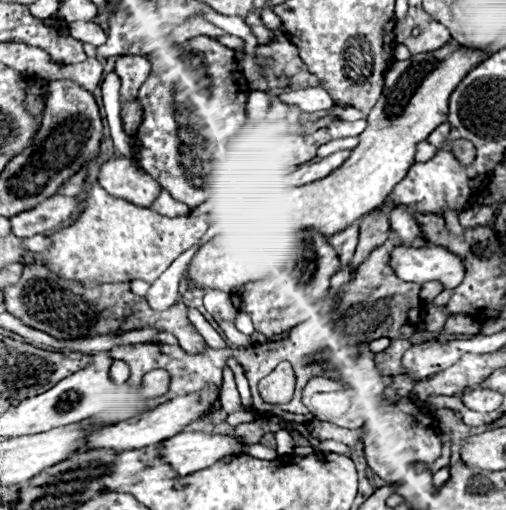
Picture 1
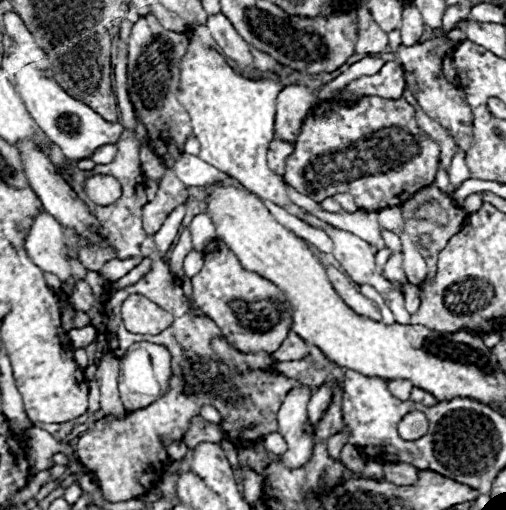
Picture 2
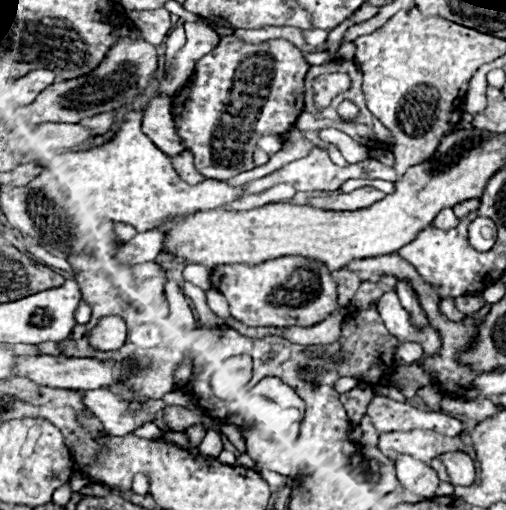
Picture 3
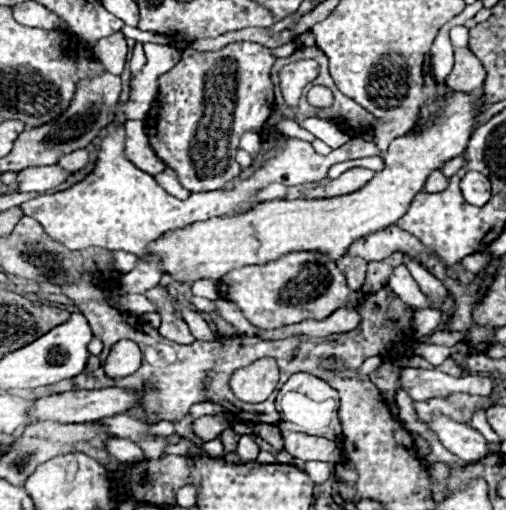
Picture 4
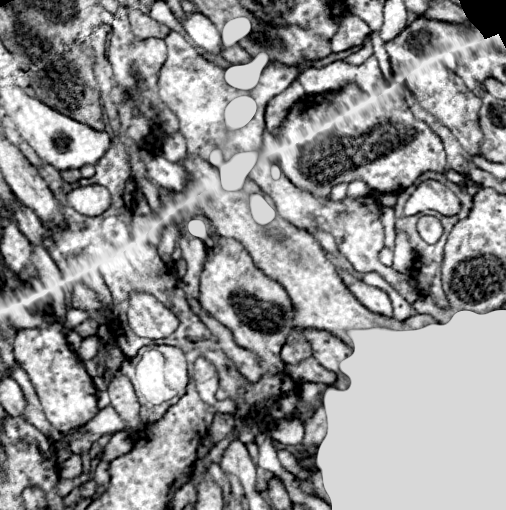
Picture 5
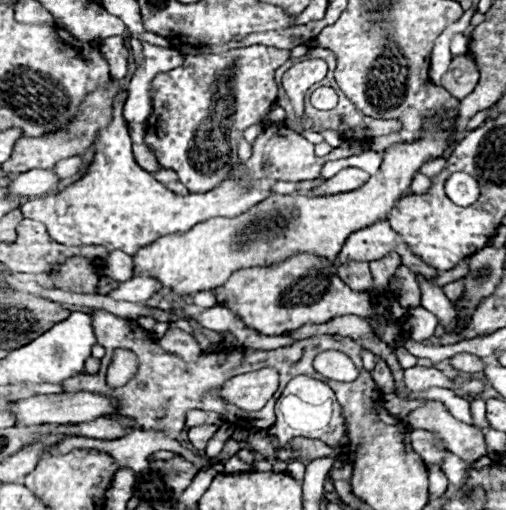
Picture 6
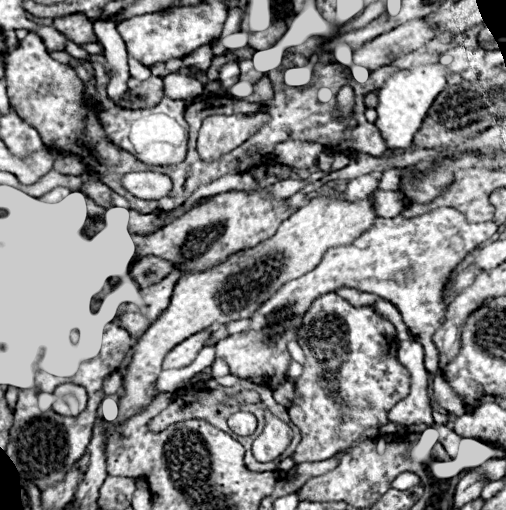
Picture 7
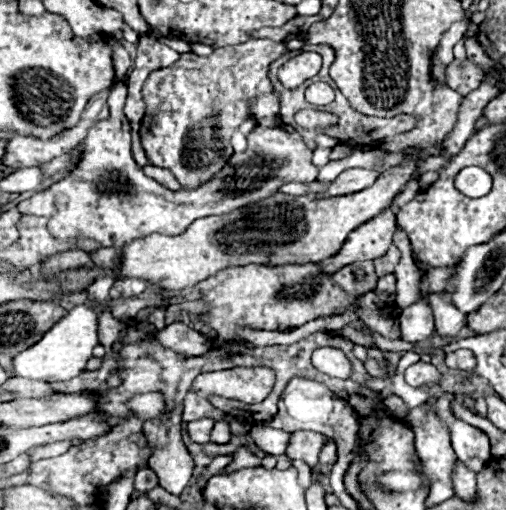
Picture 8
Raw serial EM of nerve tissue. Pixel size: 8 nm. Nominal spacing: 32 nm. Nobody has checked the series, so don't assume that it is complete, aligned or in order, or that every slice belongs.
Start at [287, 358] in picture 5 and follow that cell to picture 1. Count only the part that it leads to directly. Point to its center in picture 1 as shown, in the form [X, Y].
[346, 241]

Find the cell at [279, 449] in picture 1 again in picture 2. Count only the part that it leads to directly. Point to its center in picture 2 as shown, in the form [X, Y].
[78, 339]

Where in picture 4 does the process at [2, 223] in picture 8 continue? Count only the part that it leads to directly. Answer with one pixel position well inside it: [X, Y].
[2, 226]

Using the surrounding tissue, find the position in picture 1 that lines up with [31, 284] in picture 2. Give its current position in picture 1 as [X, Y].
[222, 479]

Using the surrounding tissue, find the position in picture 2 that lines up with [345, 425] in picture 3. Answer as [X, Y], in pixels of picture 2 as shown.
[178, 437]

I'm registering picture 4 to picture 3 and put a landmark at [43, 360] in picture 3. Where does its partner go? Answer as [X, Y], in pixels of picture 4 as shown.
[65, 398]

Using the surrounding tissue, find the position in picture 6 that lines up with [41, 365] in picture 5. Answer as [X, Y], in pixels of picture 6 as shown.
[235, 507]

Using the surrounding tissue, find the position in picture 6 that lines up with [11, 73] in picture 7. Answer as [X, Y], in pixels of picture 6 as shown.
[415, 506]

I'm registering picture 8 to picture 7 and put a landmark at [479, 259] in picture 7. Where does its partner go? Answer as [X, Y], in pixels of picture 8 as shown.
[43, 179]

